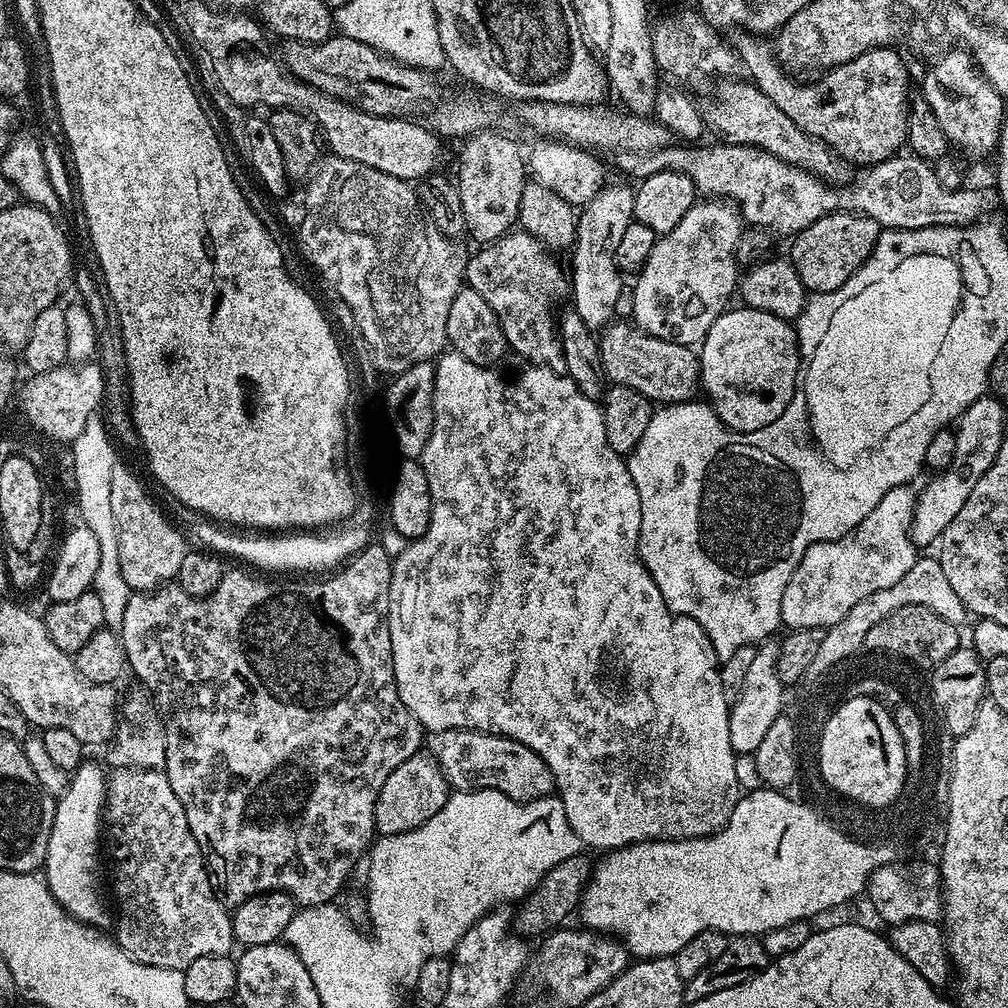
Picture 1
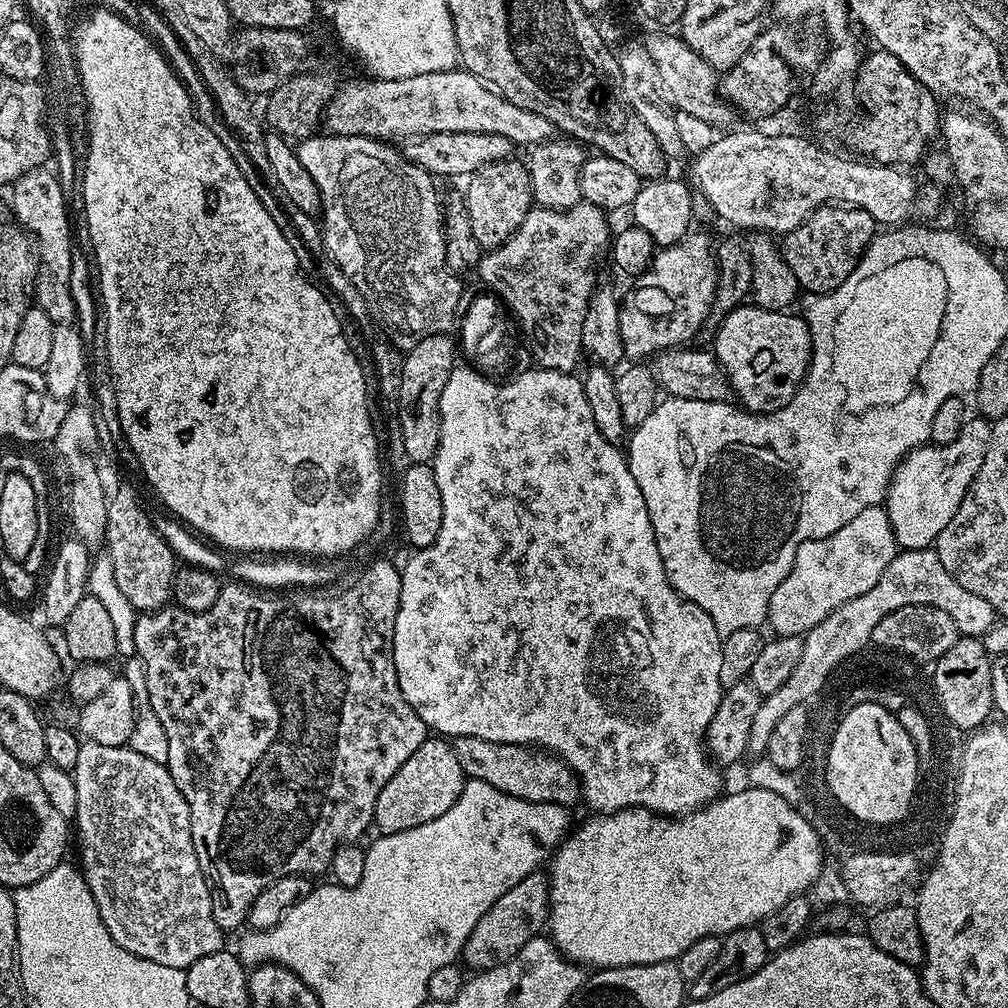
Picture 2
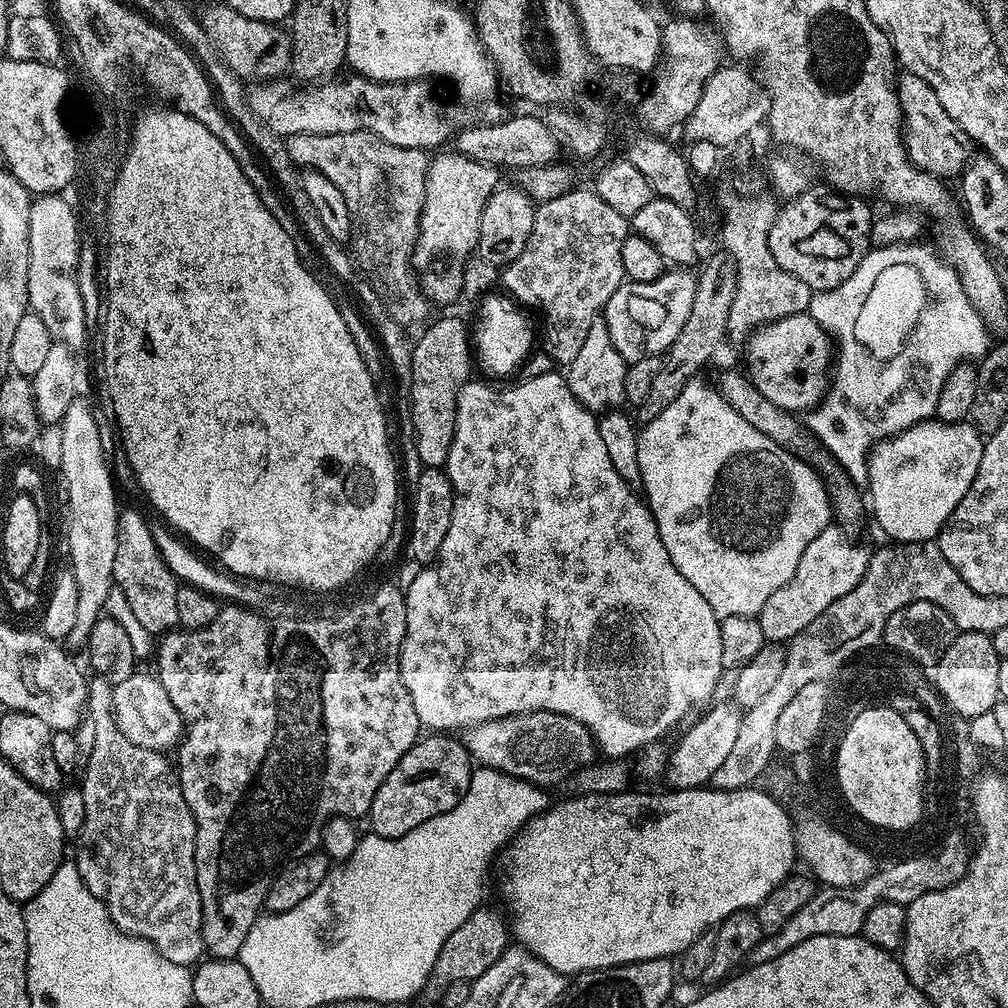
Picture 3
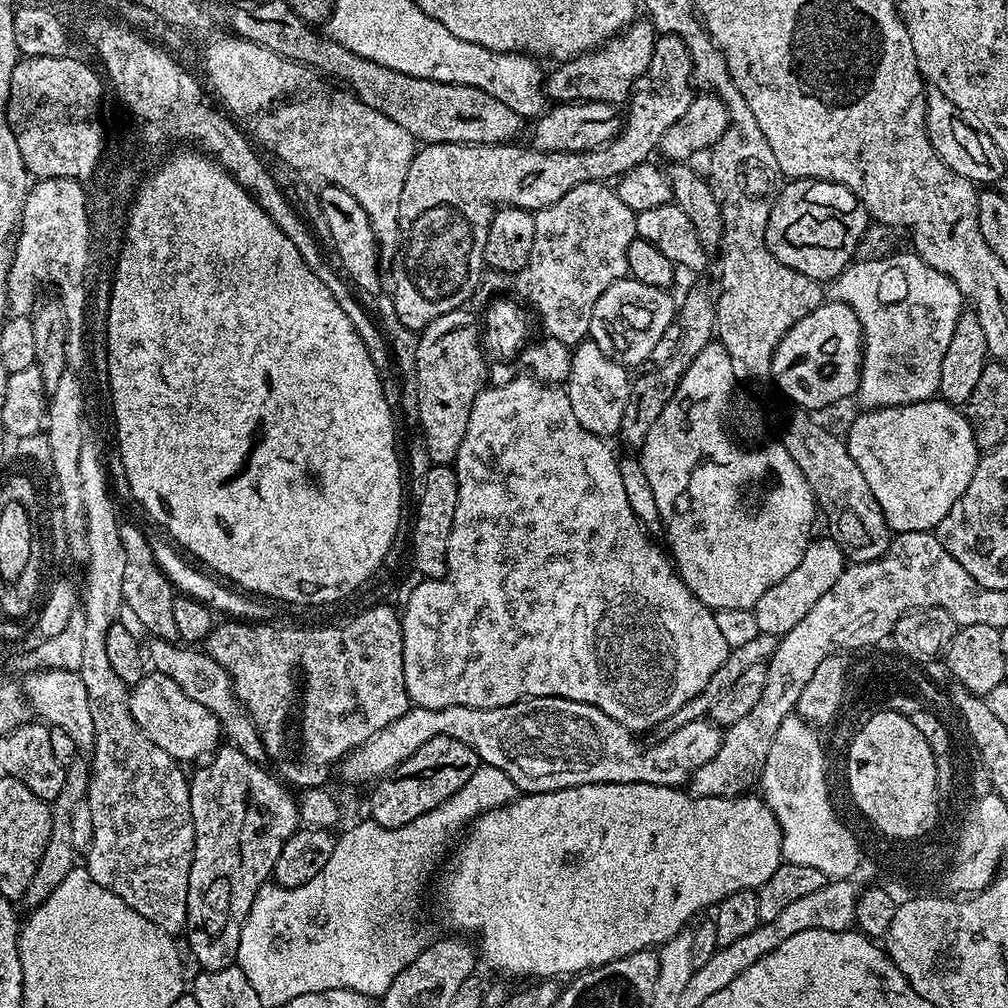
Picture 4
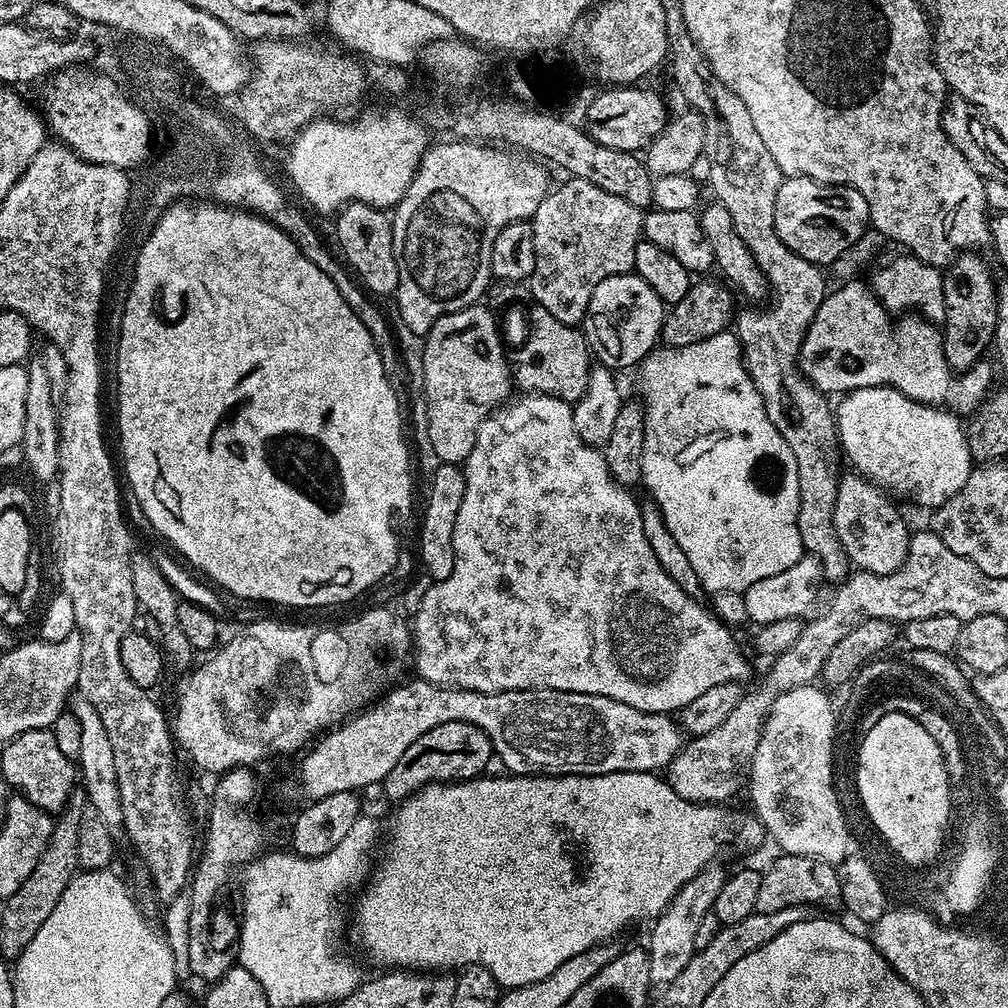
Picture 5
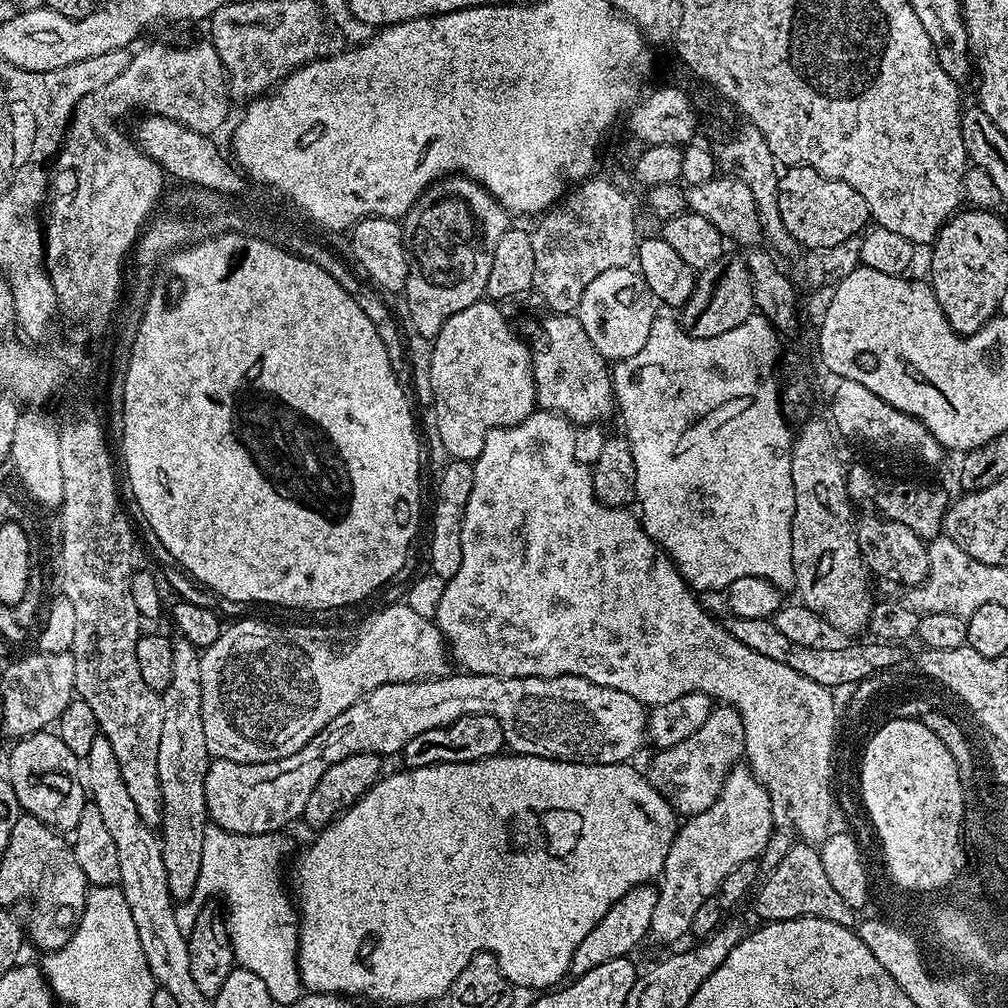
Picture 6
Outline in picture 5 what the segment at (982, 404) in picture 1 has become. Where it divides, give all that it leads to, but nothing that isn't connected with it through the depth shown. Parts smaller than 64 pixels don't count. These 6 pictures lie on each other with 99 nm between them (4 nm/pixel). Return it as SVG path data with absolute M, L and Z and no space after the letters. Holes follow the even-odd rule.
M885 387L855 388L852 392L843 393L839 400L840 405L837 403L834 408L838 448L848 455L849 462L853 464L849 465L864 479L893 497L909 496L914 503L921 504L927 510L941 508L951 496L962 490L973 470L974 461L968 449L965 425L959 424L951 411L944 412L948 410L912 400L898 390Z

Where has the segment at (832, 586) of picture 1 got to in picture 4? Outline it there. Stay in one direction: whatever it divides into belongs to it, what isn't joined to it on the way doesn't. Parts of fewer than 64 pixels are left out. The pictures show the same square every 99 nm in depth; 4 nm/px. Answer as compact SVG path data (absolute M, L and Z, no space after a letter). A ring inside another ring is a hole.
M831 538L823 539L813 539L805 547L804 557L796 561L794 570L790 570L790 574L786 574L782 582L770 586L770 590L766 590L762 598L758 598L754 611L760 633L765 632L779 638L794 630L794 626L798 626L798 622L802 622L802 618L810 614L810 606L814 606L814 602L818 602L818 598L822 598L822 594L826 594L826 590L830 590L834 582L838 582L846 567L844 555Z

